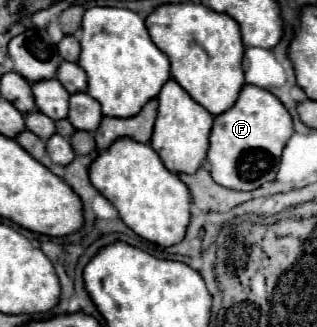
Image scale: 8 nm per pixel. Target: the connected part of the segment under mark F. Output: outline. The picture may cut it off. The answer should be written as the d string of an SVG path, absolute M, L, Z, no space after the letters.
M245 84L235 106L215 118L207 152L213 180L225 188L241 192L249 192L265 182L273 182L281 152L291 136L293 120L287 108L271 92L263 92L263 88L251 88L251 84Z

